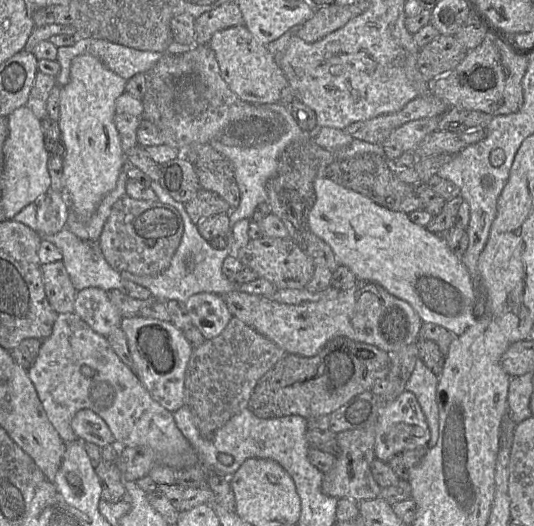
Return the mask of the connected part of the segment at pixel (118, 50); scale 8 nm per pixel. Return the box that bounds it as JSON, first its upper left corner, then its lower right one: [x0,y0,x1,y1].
[56,36,168,86]

